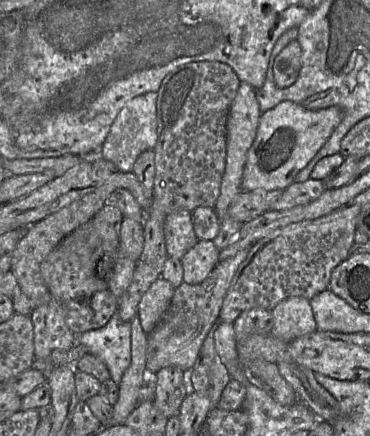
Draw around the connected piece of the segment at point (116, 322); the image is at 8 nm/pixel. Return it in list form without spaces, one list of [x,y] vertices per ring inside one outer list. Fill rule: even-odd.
[[[117,312],[105,326],[78,335],[77,341],[105,362],[118,385],[131,363],[131,322],[123,321]]]

